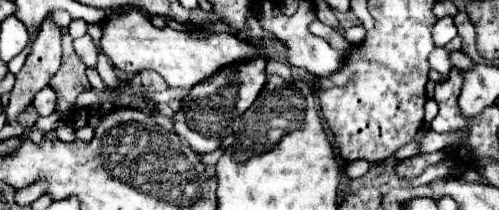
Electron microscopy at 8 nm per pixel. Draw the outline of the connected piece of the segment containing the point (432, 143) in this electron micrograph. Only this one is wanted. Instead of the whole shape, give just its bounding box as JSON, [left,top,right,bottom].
[419,129,459,153]

